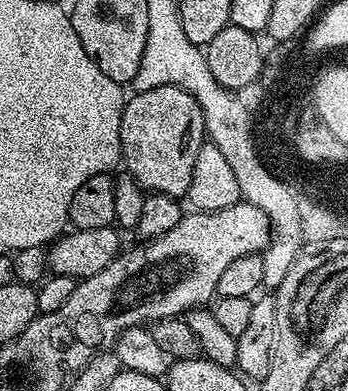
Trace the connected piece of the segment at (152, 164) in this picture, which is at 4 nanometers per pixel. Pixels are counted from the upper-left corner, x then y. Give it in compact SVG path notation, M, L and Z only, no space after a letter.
M156 86L152 90L134 92L126 101L120 122L124 168L146 192L163 192L175 198L185 197L188 186L192 186L196 154L200 154L200 146L206 139L206 123L200 102L196 102L196 98L180 86Z

